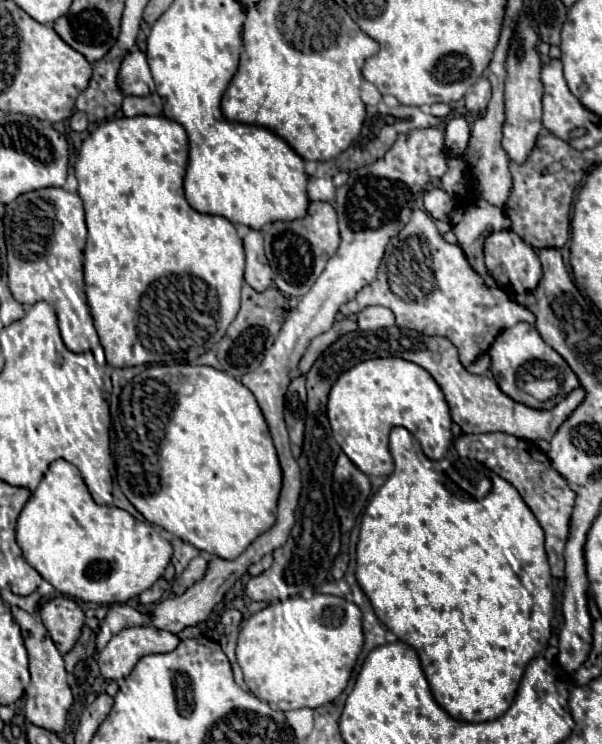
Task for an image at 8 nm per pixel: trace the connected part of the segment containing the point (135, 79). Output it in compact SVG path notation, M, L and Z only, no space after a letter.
M144 51L128 53L118 71L118 89L122 95L136 95L136 97L148 97L154 93L154 79L146 61Z

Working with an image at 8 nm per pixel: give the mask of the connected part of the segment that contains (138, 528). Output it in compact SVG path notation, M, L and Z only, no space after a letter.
M56 459L24 505L16 541L26 561L62 595L90 603L126 603L150 589L172 557L172 545L154 525L136 521L128 511L96 505L80 471Z

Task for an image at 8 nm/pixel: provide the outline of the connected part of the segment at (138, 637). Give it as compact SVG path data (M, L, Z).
M128 627L112 635L108 645L98 655L100 673L104 679L124 679L140 657L150 653L170 653L180 639L174 633L154 627Z

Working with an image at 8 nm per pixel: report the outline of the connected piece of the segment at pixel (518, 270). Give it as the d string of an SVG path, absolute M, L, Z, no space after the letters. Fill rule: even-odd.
M512 229L496 231L490 233L484 241L484 257L486 257L486 267L496 285L504 291L512 293L526 293L536 289L538 281L542 279L542 263L534 251L532 245L524 243Z

